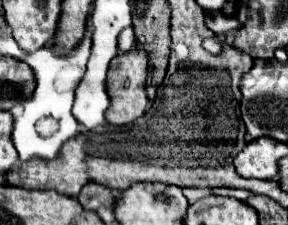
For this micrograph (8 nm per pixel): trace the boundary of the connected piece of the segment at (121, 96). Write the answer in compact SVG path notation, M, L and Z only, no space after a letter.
M130 49L122 55L116 55L110 63L108 83L110 83L110 111L106 111L106 121L112 125L126 125L134 119L142 117L148 109L148 95L146 95L146 73L148 73L148 53L144 49Z

